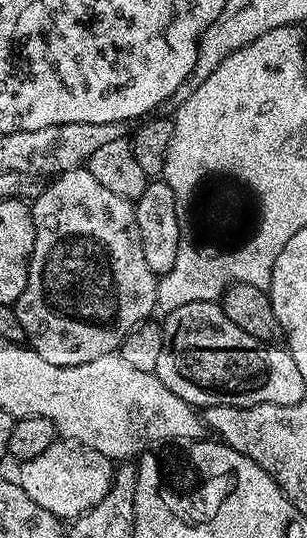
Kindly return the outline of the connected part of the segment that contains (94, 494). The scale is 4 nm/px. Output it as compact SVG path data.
M56 440L52 448L40 452L36 460L28 460L17 467L16 481L19 486L40 504L48 508L59 520L73 520L88 512L108 492L114 483L115 463L108 456L95 450L85 449L66 440Z

